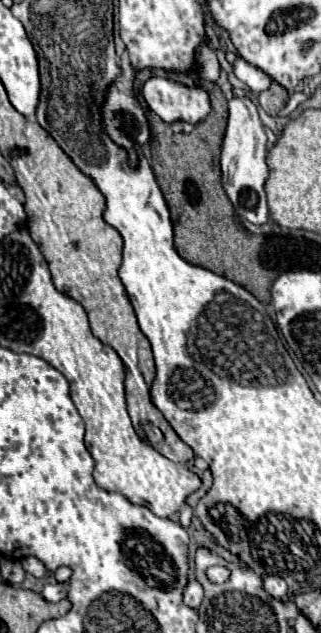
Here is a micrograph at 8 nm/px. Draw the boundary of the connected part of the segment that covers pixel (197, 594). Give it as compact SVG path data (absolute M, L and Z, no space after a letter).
M191 579L183 591L183 603L191 609L197 609L201 601L203 601L203 587L195 579Z

